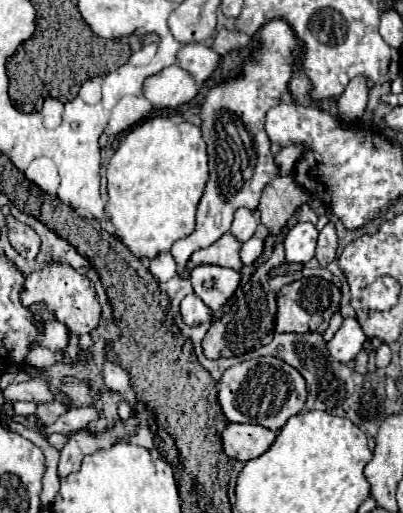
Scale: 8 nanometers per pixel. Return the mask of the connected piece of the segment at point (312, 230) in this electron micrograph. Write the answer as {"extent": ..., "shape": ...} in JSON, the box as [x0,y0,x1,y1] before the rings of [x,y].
{"extent":[285,222,317,262],"shape":[[[299,222],[285,236],[285,258],[287,262],[309,262],[315,256],[317,228],[311,222]]]}

